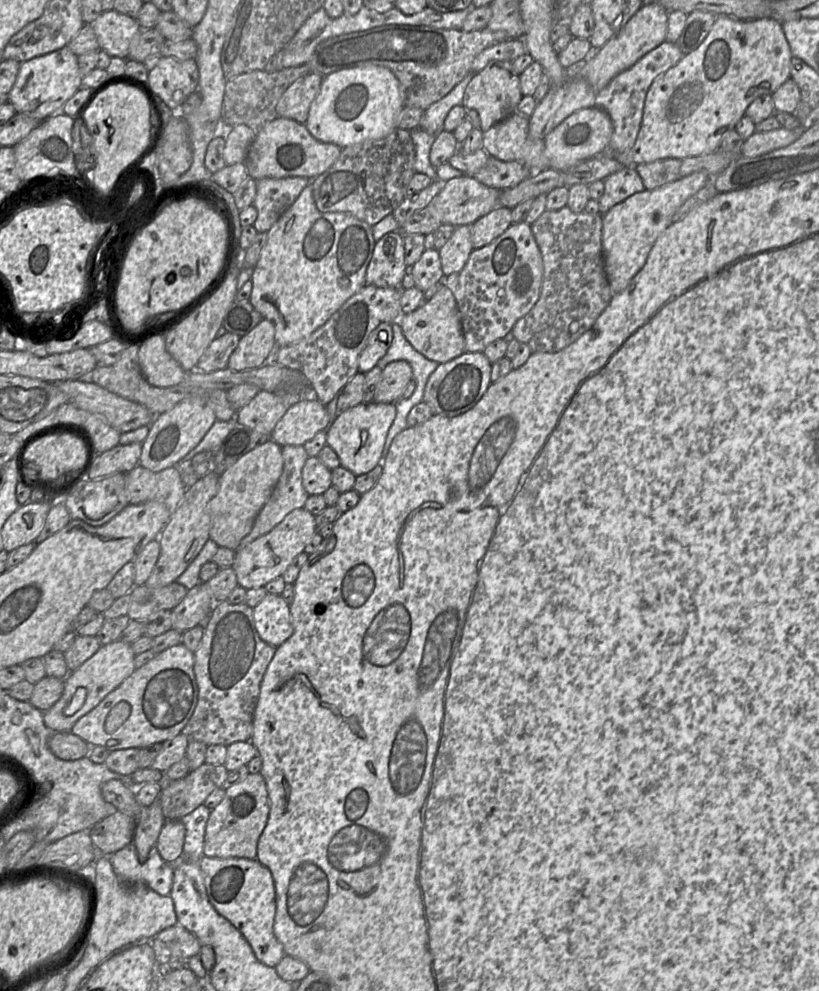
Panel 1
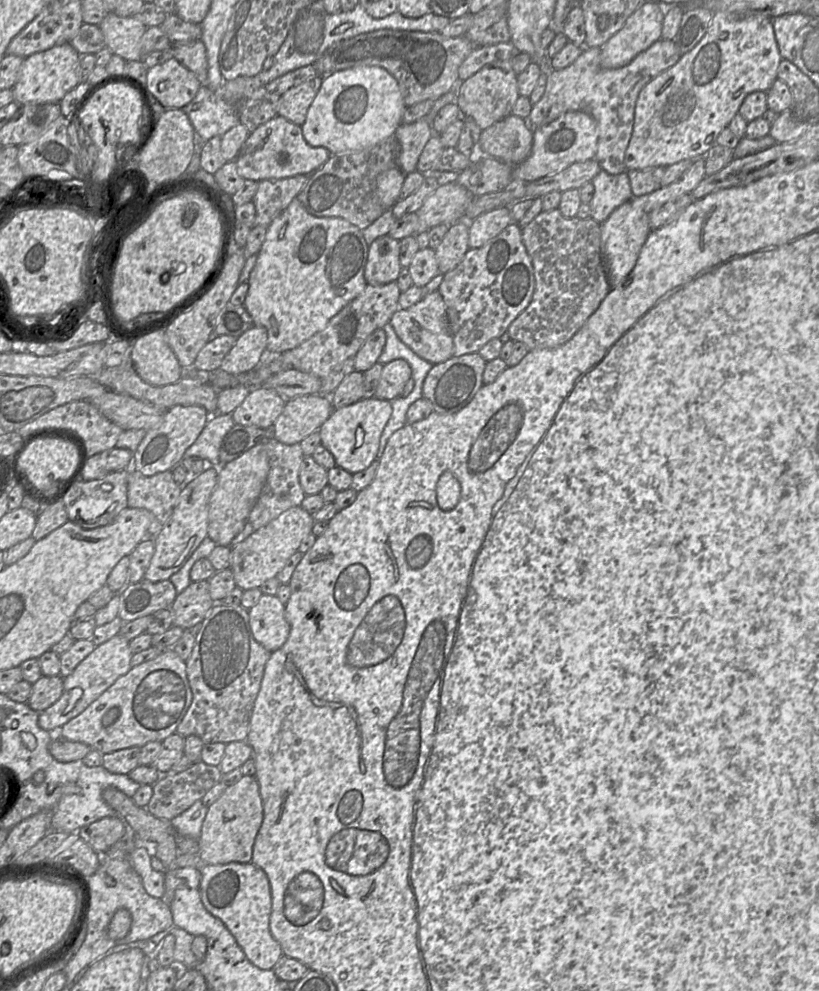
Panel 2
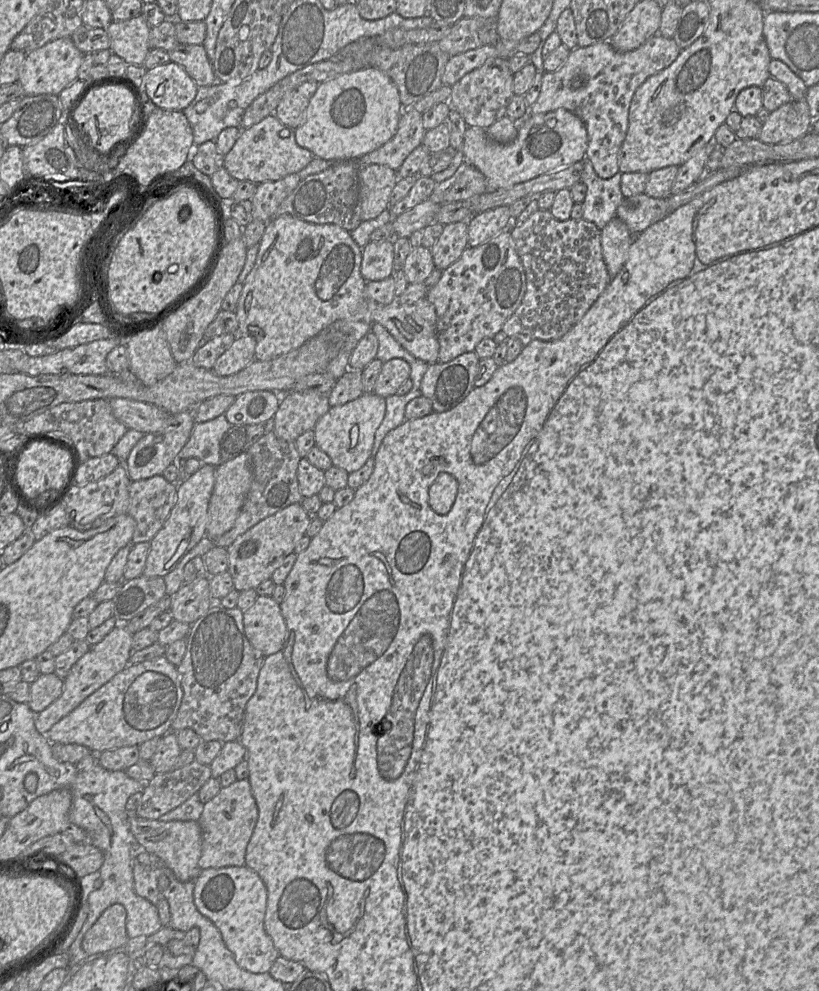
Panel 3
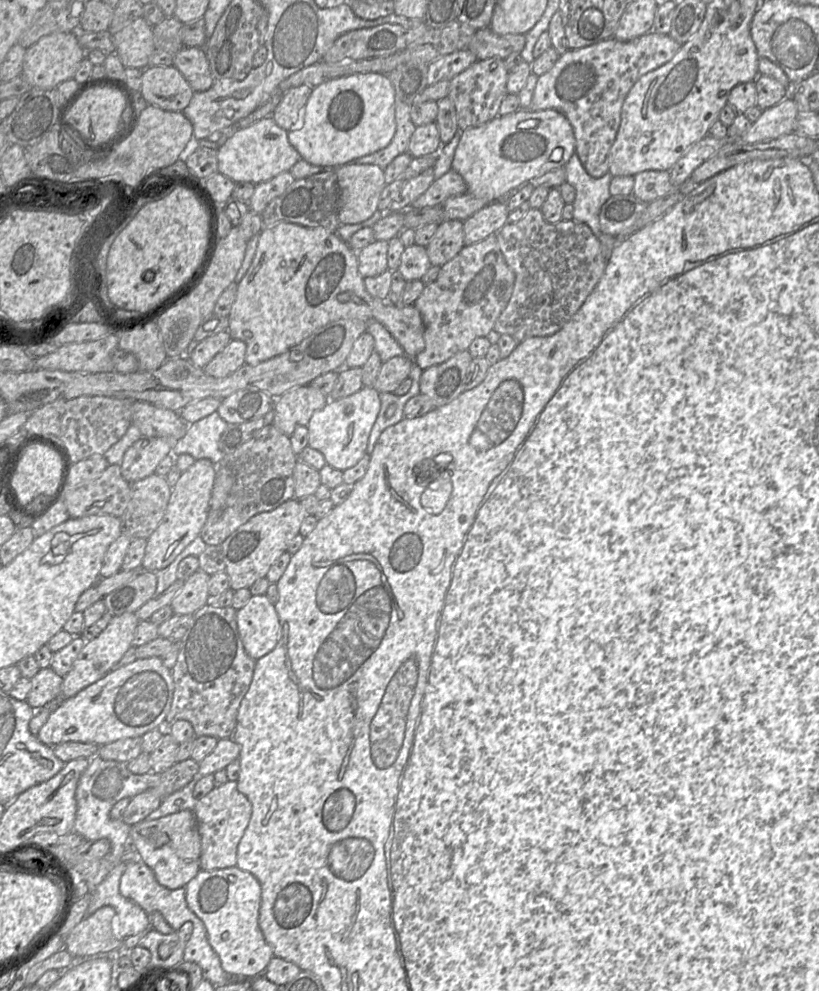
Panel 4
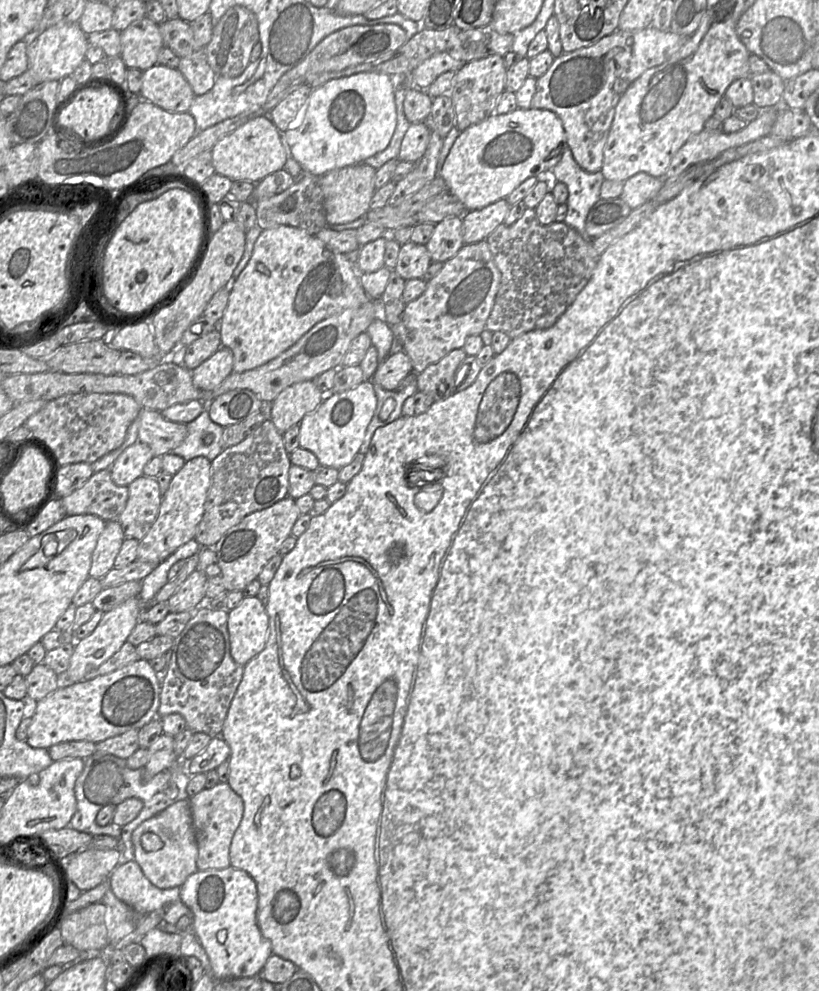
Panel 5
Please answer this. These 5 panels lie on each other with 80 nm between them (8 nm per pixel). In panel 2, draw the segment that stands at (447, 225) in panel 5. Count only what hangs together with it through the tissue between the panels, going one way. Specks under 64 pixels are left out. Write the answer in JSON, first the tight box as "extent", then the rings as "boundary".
{"extent":[435,221,469,274],"boundary":[[[462,221],[451,225],[435,255],[442,274],[453,270],[469,250],[469,223]]]}

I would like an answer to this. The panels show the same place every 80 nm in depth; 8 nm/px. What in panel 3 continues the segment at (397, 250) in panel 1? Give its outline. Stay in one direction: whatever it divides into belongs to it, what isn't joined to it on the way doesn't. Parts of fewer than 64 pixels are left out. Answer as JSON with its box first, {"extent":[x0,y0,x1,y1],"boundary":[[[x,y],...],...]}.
{"extent":[361,241,394,281],"boundary":[[[390,241],[369,242],[362,248],[361,275],[368,281],[380,281],[392,276],[394,244]]]}

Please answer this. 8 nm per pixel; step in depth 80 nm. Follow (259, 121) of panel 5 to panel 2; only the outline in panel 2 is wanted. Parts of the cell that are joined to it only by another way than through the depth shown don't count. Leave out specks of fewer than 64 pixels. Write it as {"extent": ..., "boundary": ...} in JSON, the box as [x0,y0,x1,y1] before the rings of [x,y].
{"extent":[236,115,330,180],"boundary":[[[276,115],[250,132],[236,159],[238,174],[246,180],[280,180],[300,174],[313,174],[330,158],[324,147],[310,146],[304,139],[300,125]]]}

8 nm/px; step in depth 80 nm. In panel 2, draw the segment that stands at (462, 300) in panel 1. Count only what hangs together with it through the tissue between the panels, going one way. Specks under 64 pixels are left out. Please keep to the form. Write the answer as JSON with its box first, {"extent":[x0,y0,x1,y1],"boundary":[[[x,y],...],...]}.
{"extent":[437,222,535,357],"boundary":[[[512,222],[482,247],[469,248],[463,260],[444,274],[437,291],[446,306],[448,326],[453,338],[453,357],[476,353],[491,339],[501,337],[531,303],[535,291],[533,265],[522,241],[522,227]]]}

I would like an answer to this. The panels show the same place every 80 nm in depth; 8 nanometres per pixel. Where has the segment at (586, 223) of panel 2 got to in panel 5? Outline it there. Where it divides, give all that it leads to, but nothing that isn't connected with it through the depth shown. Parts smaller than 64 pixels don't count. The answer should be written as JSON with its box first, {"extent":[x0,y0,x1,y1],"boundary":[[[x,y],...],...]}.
{"extent":[486,207,600,339],"boundary":[[[528,207],[520,219],[512,225],[499,225],[486,241],[501,273],[501,283],[486,321],[486,329],[492,333],[502,331],[511,339],[527,332],[552,327],[588,284],[600,257],[587,236],[581,235],[564,222],[542,225],[537,219],[535,209]]]}

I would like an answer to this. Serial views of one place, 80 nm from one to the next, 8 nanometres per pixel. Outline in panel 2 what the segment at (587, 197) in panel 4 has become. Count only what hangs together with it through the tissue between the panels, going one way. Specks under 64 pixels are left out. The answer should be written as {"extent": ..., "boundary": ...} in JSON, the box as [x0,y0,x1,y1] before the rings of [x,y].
{"extent":[589,170,633,224],"boundary":[[[601,170],[591,181],[594,186],[594,195],[589,203],[590,218],[603,224],[610,214],[633,197],[627,172],[611,175]]]}

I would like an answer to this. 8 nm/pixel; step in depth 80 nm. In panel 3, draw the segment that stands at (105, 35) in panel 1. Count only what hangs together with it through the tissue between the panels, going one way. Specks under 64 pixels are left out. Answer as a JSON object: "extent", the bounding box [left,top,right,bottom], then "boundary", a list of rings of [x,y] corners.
{"extent":[106,15,151,65],"boundary":[[[141,15],[130,20],[111,21],[106,28],[110,51],[126,64],[143,65],[151,50],[150,30]]]}

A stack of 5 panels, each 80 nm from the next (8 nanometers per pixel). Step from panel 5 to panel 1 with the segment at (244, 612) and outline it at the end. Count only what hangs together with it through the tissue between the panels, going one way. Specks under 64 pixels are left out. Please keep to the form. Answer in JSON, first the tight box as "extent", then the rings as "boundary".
{"extent":[253,593,293,648],"boundary":[[[267,593],[253,608],[253,618],[260,638],[278,648],[293,634],[291,608],[281,595]]]}

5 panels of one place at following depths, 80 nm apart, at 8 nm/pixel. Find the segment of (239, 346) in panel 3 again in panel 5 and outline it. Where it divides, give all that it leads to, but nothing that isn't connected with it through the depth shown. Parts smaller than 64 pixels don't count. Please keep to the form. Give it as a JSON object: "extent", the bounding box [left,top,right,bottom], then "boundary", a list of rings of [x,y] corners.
{"extent":[191,347,233,391],"boundary":[[[220,347],[211,357],[191,371],[194,385],[205,391],[219,386],[233,372],[233,354]]]}

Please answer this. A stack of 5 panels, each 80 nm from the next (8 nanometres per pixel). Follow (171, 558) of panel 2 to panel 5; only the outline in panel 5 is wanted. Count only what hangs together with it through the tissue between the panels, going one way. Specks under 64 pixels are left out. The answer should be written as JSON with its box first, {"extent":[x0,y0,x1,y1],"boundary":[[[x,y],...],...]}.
{"extent":[137,456,211,564],"boundary":[[[203,456],[185,462],[173,475],[163,495],[158,516],[148,533],[139,541],[137,559],[160,564],[181,545],[194,539],[197,526],[204,513],[204,503],[211,483],[211,461]]]}

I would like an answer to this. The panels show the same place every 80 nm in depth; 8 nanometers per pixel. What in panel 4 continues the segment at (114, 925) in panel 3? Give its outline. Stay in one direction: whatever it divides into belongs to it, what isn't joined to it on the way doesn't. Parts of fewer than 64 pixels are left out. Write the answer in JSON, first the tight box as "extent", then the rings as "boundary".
{"extent":[65,906,148,957],"boundary":[[[103,906],[95,913],[85,917],[65,937],[65,949],[73,957],[83,957],[101,952],[109,952],[118,948],[133,949],[145,937],[148,931],[143,931],[131,937],[116,937],[112,930],[112,920],[116,912],[111,906]]]}

